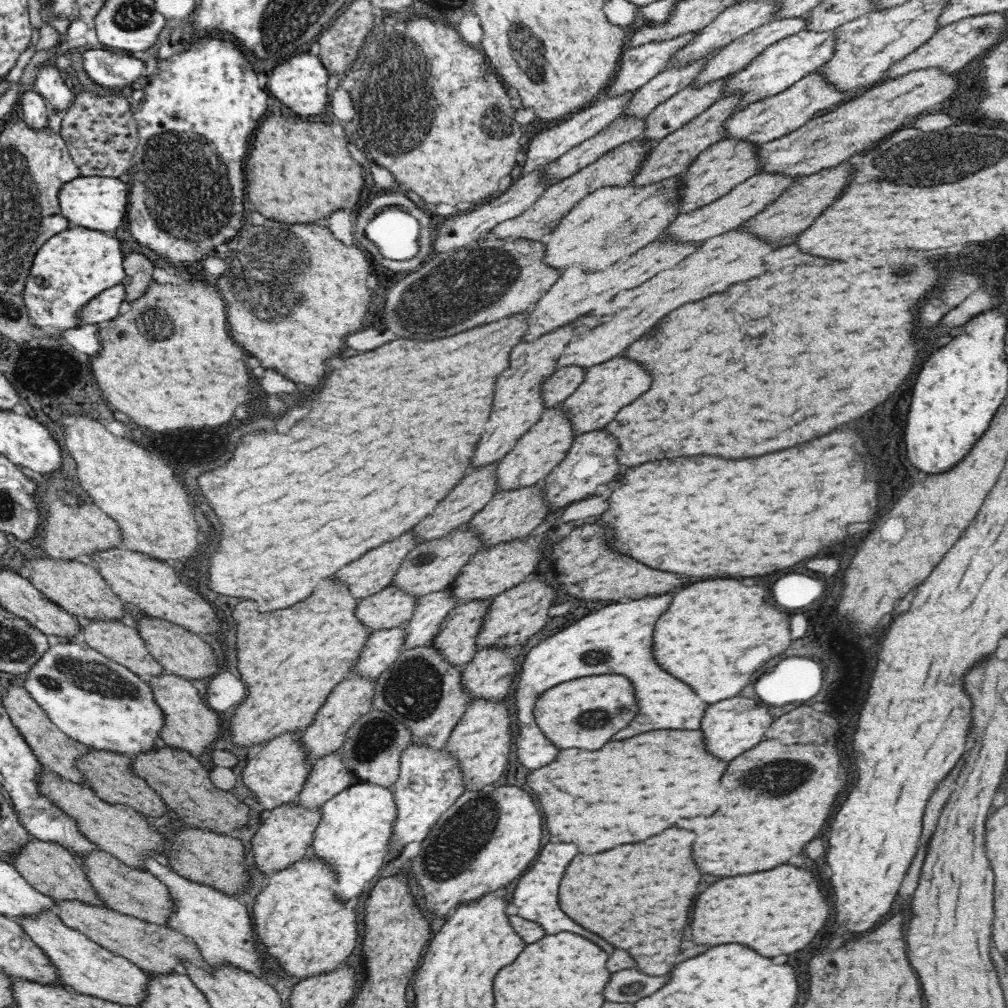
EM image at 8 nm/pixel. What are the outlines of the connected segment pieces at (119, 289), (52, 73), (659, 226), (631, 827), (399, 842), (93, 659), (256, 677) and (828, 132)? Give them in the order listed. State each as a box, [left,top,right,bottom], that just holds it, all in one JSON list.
[[77,285,126,324],[34,60,75,114],[545,173,684,272],[526,730,728,854],[386,743,466,863],[23,640,164,757],[228,582,372,749],[759,68,958,178]]

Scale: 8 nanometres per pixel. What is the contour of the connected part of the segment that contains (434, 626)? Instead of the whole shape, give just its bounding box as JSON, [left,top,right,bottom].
[403,587,457,650]

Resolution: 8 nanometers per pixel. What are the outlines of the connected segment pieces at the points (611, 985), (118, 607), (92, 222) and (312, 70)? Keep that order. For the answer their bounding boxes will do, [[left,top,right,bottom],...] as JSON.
[[604,969,668,1002],[22,554,123,621],[59,176,128,234],[268,52,329,116]]

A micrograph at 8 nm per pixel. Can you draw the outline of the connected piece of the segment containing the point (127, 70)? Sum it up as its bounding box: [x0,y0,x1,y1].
[83,49,146,90]

